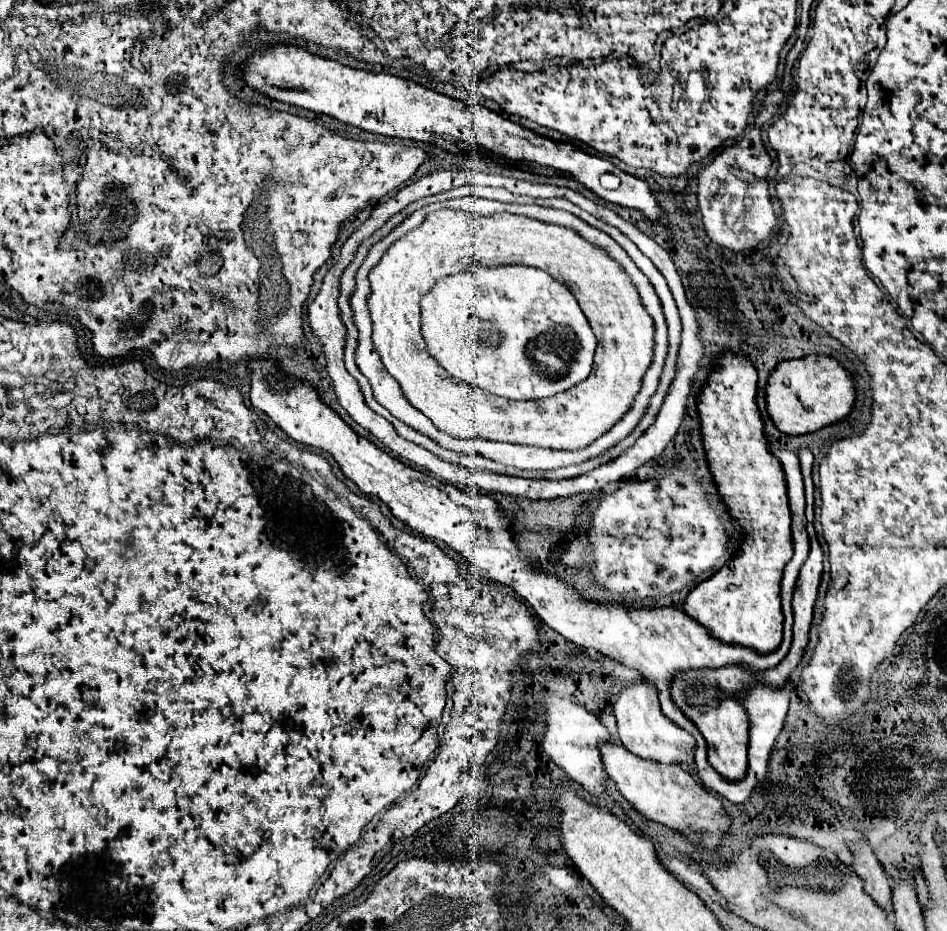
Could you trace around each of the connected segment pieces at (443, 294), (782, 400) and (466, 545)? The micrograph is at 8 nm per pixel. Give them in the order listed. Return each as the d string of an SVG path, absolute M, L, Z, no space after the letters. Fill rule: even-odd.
M508 265L502 269L468 269L466 273L456 273L444 277L434 285L432 293L420 301L422 309L422 335L430 355L438 359L438 363L456 379L462 379L474 387L486 389L494 395L508 397L508 399L542 399L562 393L580 381L584 381L592 371L594 351L596 351L596 336L590 329L582 309L578 307L574 295L562 287L556 279L552 279L546 271L526 267L526 265ZM474 315L478 321L492 323L492 329L504 335L502 345L498 349L490 349L482 341L482 329L474 327ZM563 353L570 358L568 371L562 373L560 360ZM546 363L550 369L560 369L560 375L550 377L548 373L540 371L540 365Z
M808 355L780 363L772 371L766 387L766 403L772 421L782 433L804 435L846 419L856 403L856 385L854 377L838 359L826 355Z
M252 361L248 363L250 369L252 369L252 391L250 391L250 401L252 401L252 407L254 409L260 409L264 411L288 437L292 437L294 441L302 443L302 445L308 445L308 447L316 447L316 449L322 449L326 453L330 453L336 463L340 465L342 473L354 481L358 485L358 489L366 495L376 495L378 499L382 499L392 515L396 519L400 519L404 525L408 525L412 531L416 533L422 533L430 539L440 539L444 541L450 549L454 549L456 553L462 555L462 559L466 559L468 563L468 571L470 573L478 573L486 579L494 579L496 583L502 583L502 585L508 585L514 589L514 593L518 597L522 597L524 601L528 601L528 605L532 607L532 611L550 627L554 629L556 633L560 633L562 637L566 637L568 641L572 641L574 645L582 647L582 649L590 649L594 647L596 651L600 651L602 655L614 659L614 661L620 661L622 665L626 667L634 667L638 669L650 683L654 683L658 687L658 695L660 695L660 705L662 705L662 713L676 721L676 725L680 725L682 729L686 729L688 733L694 735L696 739L696 753L694 753L694 763L696 763L696 769L698 769L698 775L704 783L706 789L710 791L716 791L718 795L722 795L724 799L728 799L730 803L744 803L752 791L766 779L766 765L762 765L762 769L748 769L748 775L746 779L738 781L738 783L730 783L722 777L716 775L716 771L708 765L706 761L706 741L700 733L700 729L674 705L672 697L670 697L670 685L676 677L678 671L686 671L686 669L720 669L720 667L726 667L726 665L746 665L748 669L752 671L766 671L766 669L772 669L776 667L788 653L790 645L792 645L792 591L794 591L794 583L796 583L796 577L798 577L798 571L802 567L802 563L806 561L808 557L808 533L806 533L806 517L804 517L804 483L802 483L802 475L800 475L800 461L798 461L798 455L794 451L778 451L778 459L782 461L782 467L786 469L786 483L788 483L788 497L790 497L790 509L792 509L792 541L794 541L794 557L786 563L784 567L784 577L782 577L782 613L784 613L784 641L778 649L778 653L772 653L770 657L766 657L764 663L758 663L754 667L754 663L750 661L750 649L738 649L736 645L718 645L718 641L714 641L714 637L710 637L710 633L706 633L706 629L702 629L702 625L694 625L694 621L690 621L690 617L686 617L684 611L678 611L674 607L664 607L664 609L624 609L622 605L602 605L602 603L590 603L586 599L582 599L574 589L570 589L564 581L560 581L558 577L554 575L544 575L540 571L534 571L532 569L532 563L530 559L526 559L516 543L512 541L512 535L510 535L510 521L498 511L496 507L496 501L488 495L480 495L480 493L462 493L458 491L454 485L448 485L448 483L440 483L438 479L430 477L428 473L422 473L422 471L416 471L408 465L404 465L402 461L394 459L392 455L388 455L386 451L382 451L380 447L376 447L374 443L370 443L368 439L356 435L340 417L336 411L332 411L328 405L324 405L316 391L310 387L310 385L302 385L300 381L294 381L294 379L282 379L282 375L278 373L278 369L274 367L274 363L270 361ZM274 377L276 379L276 385L268 383L266 379Z

